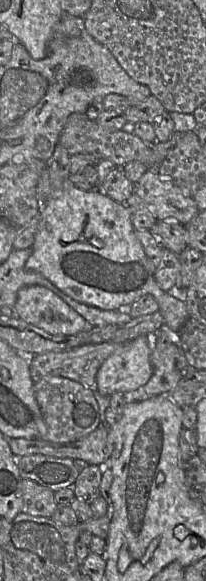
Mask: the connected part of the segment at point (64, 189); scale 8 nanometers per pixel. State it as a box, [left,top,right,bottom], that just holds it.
[25,143,190,334]

